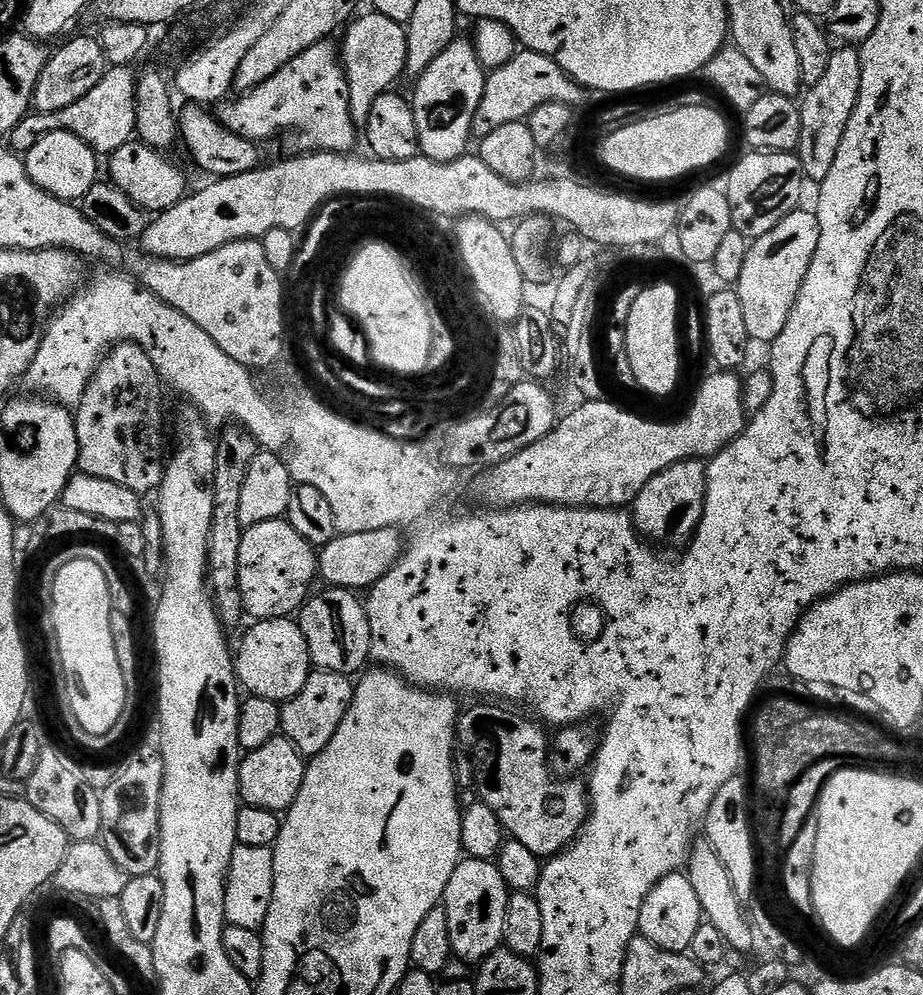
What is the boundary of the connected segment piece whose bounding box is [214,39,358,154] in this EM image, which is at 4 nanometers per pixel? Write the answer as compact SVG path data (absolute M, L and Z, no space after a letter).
M327 39L310 46L310 50L306 50L302 54L298 54L298 58L286 62L286 66L282 66L282 70L278 70L278 74L274 74L266 82L262 82L256 88L247 89L240 94L237 100L225 99L215 109L216 119L225 124L234 134L247 140L265 142L264 140L272 140L275 136L288 135L289 142L296 147L296 150L303 150L305 153L351 153L355 149L352 147L356 144L358 125L352 120L348 79L344 73L342 52L337 45L335 48L332 43L331 39Z

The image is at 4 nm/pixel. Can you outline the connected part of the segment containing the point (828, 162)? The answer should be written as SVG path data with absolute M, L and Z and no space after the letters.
M840 46L833 51L826 65L826 74L803 93L799 101L802 138L798 155L809 181L819 182L830 174L830 166L834 166L834 158L838 158L838 146L842 146L842 134L846 134L850 114L854 114L854 106L858 106L861 86L862 62L859 51L852 46Z

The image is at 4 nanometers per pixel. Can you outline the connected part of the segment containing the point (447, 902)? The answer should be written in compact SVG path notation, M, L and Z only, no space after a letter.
M461 859L454 874L450 874L450 882L446 882L442 901L450 921L450 946L455 959L476 966L504 944L509 895L510 890L493 861Z

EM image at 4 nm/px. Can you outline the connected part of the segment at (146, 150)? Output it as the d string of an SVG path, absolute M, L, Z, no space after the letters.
M129 142L122 146L122 150L114 150L112 155L107 157L108 164L107 179L126 198L130 198L138 207L144 209L148 214L159 214L173 208L177 202L189 195L188 180L184 172L165 153L148 144Z

